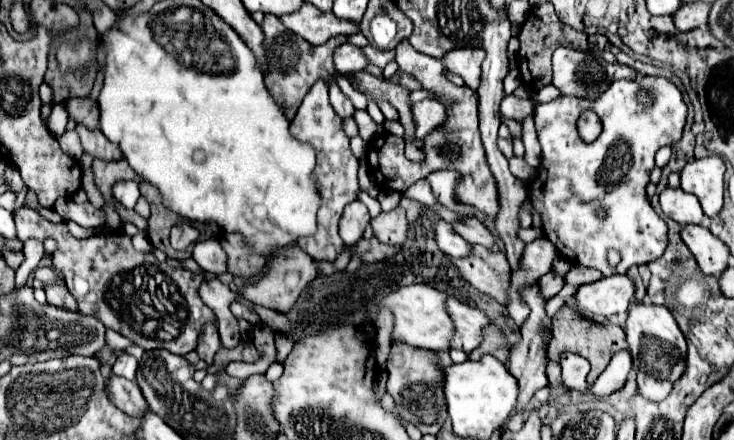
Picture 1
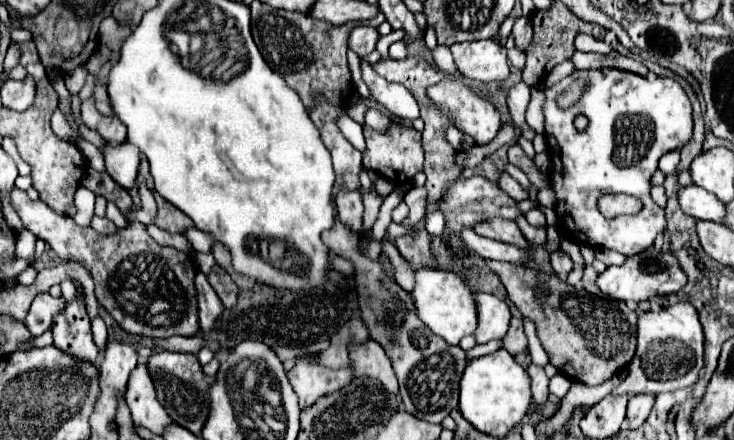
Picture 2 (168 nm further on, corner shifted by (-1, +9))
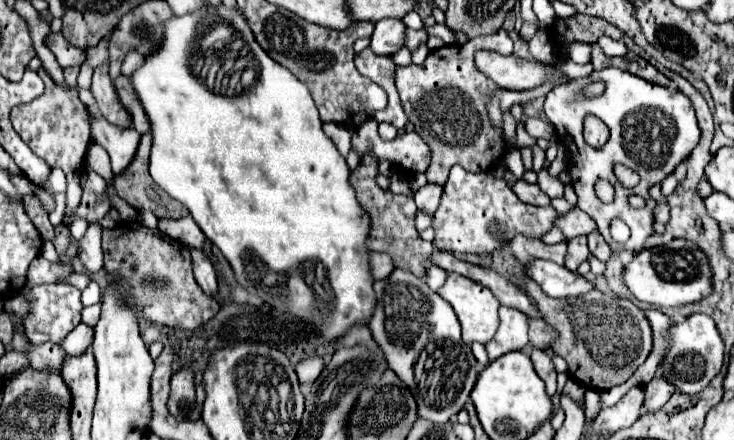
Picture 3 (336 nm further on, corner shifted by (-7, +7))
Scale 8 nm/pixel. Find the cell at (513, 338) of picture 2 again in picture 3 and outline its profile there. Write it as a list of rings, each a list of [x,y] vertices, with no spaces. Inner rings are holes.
[[[531,318],[529,320],[529,342],[531,346],[537,346],[537,348],[543,348],[543,350],[549,350],[551,344],[559,338],[559,334],[541,318]]]

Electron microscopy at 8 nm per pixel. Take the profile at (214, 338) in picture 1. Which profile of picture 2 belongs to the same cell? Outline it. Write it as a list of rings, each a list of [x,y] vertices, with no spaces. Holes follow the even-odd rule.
[[[203,272],[197,274],[195,286],[197,286],[197,298],[199,298],[199,324],[201,324],[201,332],[207,334],[209,330],[213,330],[217,318],[221,316],[223,304],[215,294],[215,290],[211,288],[211,284],[207,282],[207,276]]]

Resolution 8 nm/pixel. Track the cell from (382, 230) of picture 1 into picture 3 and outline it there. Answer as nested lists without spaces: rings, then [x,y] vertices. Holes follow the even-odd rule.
[[[425,184],[423,188],[419,188],[415,192],[415,204],[419,210],[427,212],[429,216],[435,212],[435,208],[439,206],[439,200],[443,196],[443,188],[437,184]]]

